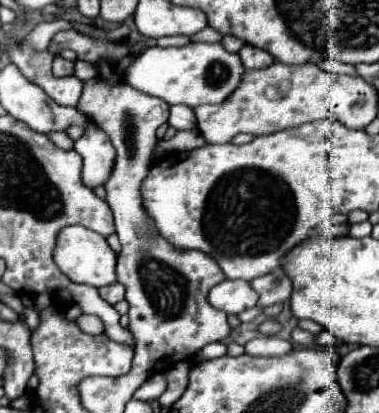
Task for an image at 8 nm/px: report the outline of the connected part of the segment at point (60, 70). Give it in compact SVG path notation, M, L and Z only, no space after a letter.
M54 56L52 72L54 72L54 76L70 76L74 72L74 62L64 60L62 56Z

